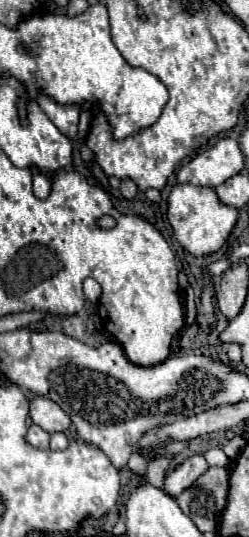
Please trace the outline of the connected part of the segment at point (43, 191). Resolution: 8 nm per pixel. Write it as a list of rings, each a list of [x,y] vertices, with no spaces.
[[[39,172],[33,180],[33,192],[37,198],[47,198],[49,196],[49,190],[51,190],[51,178],[43,172]]]

